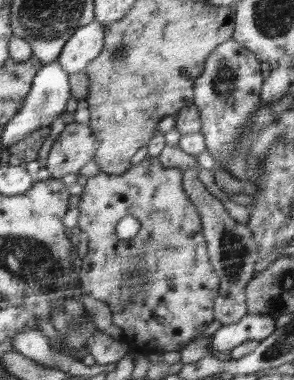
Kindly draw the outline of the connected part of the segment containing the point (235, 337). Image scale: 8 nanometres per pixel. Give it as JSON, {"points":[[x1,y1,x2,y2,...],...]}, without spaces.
{"points":[[247,313,245,314,245,317,242,317,242,319,240,321,237,321,237,323,231,323,231,325,222,326,210,337,210,344,208,346,208,351,210,352,209,355,213,355,211,354,211,351,221,351,229,353,234,347,237,347,238,345,241,345,241,343,246,341,255,340,260,342,262,339,265,339,265,337,269,337,269,335,271,335,271,333,273,333,273,330,275,329,275,317,271,317,270,315,263,315,262,313]]}

